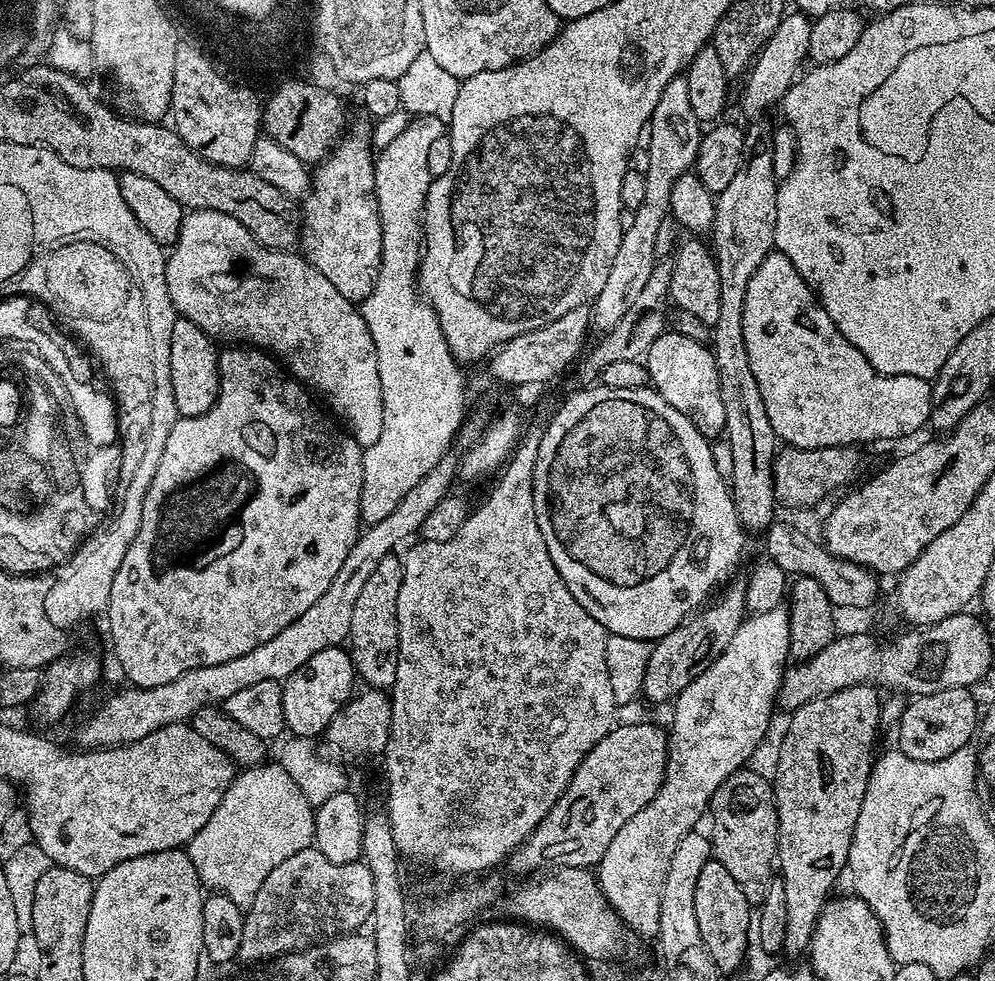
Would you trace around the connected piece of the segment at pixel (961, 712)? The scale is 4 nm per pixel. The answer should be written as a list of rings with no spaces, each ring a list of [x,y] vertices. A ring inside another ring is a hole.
[[[951,688],[909,699],[895,729],[900,743],[898,751],[906,754],[906,758],[914,758],[914,762],[938,762],[950,758],[954,750],[969,747],[973,743],[972,735],[975,737],[978,732],[978,712],[976,716],[976,700],[972,694],[967,688]]]

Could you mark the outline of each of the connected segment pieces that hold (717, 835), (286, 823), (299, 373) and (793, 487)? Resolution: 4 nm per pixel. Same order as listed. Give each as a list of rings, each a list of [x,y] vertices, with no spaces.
[[[748,766],[739,772],[730,774],[722,786],[712,795],[710,805],[710,820],[712,816],[712,854],[715,860],[726,866],[726,871],[738,882],[742,894],[746,894],[749,904],[758,906],[766,898],[768,884],[774,878],[776,859],[776,843],[778,842],[778,814],[776,813],[776,793],[770,780],[760,777]]]
[[[265,762],[237,771],[232,785],[222,794],[222,802],[218,802],[218,810],[194,834],[186,851],[205,889],[220,892],[247,909],[270,870],[313,843],[315,821],[314,806],[306,802],[306,794],[298,790],[294,778],[278,762]]]
[[[218,210],[185,211],[182,230],[178,230],[176,243],[171,245],[167,257],[166,286],[170,289],[170,300],[174,302],[177,313],[183,319],[194,322],[194,326],[202,326],[204,333],[211,336],[213,341],[228,340],[224,342],[232,346],[259,348],[273,357],[279,358],[286,365],[287,371],[291,375],[295,376],[305,388],[315,393],[327,405],[331,415],[343,425],[348,435],[358,441],[361,449],[374,446],[378,442],[378,438],[382,438],[382,430],[384,429],[382,378],[378,378],[378,354],[374,346],[374,338],[370,338],[370,330],[362,318],[359,307],[353,301],[342,298],[342,294],[338,294],[338,290],[334,290],[334,286],[330,286],[330,282],[326,282],[326,278],[322,278],[322,274],[318,274],[318,270],[314,270],[314,266],[309,260],[304,259],[303,255],[292,250],[277,250],[259,244],[250,234],[250,230],[246,230],[246,226],[242,226],[242,222],[238,222],[238,218],[230,218],[230,214],[222,214]]]
[[[784,446],[776,453],[772,467],[776,499],[788,508],[808,508],[824,500],[835,488],[847,489],[860,468],[860,456],[855,447],[793,448]]]

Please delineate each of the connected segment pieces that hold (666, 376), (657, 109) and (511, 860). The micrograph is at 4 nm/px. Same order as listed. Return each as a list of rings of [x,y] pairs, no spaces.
[[[665,330],[654,346],[650,346],[646,367],[651,387],[666,398],[678,414],[686,414],[700,433],[709,438],[723,433],[726,410],[722,406],[722,390],[718,386],[718,366],[714,366],[714,354],[707,343]]]
[[[686,75],[675,76],[662,90],[662,98],[658,98],[658,106],[654,106],[654,114],[649,120],[648,168],[643,169],[646,198],[633,208],[634,223],[627,229],[618,242],[618,254],[614,254],[614,266],[610,266],[610,275],[606,277],[606,286],[591,301],[592,328],[597,333],[608,332],[618,322],[622,322],[622,314],[630,310],[634,298],[646,286],[651,271],[657,262],[654,241],[658,239],[658,230],[664,220],[670,216],[670,194],[684,172],[695,165],[698,146],[702,135],[702,121],[694,114],[690,106]]]
[[[617,723],[582,758],[578,770],[570,778],[566,790],[554,802],[550,814],[542,818],[542,822],[531,832],[519,846],[513,850],[506,860],[507,866],[520,874],[532,874],[537,870],[553,868],[587,868],[599,865],[602,854],[610,847],[614,834],[642,810],[658,794],[664,781],[664,763],[668,760],[668,733],[662,727],[655,728],[652,724],[620,724]]]

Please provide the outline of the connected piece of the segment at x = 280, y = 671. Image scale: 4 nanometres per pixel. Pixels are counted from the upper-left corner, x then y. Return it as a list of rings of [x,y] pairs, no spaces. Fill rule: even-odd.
[[[446,454],[430,470],[430,474],[426,474],[426,478],[422,478],[422,482],[418,482],[418,486],[411,488],[406,498],[402,498],[402,502],[398,502],[398,506],[387,518],[382,518],[382,522],[377,524],[369,524],[361,531],[354,546],[350,546],[350,554],[346,554],[346,559],[342,562],[342,567],[338,569],[334,582],[330,582],[330,586],[326,589],[326,594],[322,594],[322,598],[318,598],[318,602],[314,602],[314,606],[310,606],[310,610],[306,610],[302,618],[294,618],[294,622],[290,622],[286,630],[270,638],[270,642],[262,642],[262,646],[254,646],[254,650],[250,650],[250,654],[242,654],[242,658],[230,658],[230,662],[218,662],[218,666],[198,666],[198,670],[186,670],[182,678],[174,678],[174,682],[166,682],[166,686],[154,686],[153,688],[124,686],[121,692],[114,693],[81,726],[79,747],[84,750],[117,748],[123,744],[138,742],[138,738],[146,738],[146,734],[154,734],[154,730],[162,730],[162,726],[191,721],[193,714],[198,710],[223,705],[226,698],[231,698],[237,690],[246,690],[246,686],[255,686],[257,682],[270,682],[271,680],[283,682],[290,674],[294,674],[294,670],[298,670],[298,666],[306,666],[308,659],[314,658],[318,650],[341,647],[350,634],[350,621],[354,615],[355,602],[364,584],[370,579],[370,574],[374,574],[378,562],[382,562],[382,558],[393,555],[397,551],[396,547],[407,536],[415,537],[419,533],[422,522],[426,522],[426,514],[430,514],[430,510],[434,510],[434,506],[438,506],[438,502],[442,502],[442,498],[446,498],[453,491],[452,483],[455,480],[458,480],[457,457]]]

